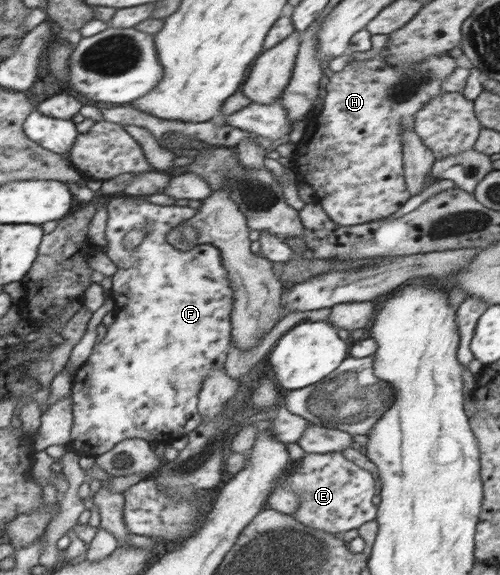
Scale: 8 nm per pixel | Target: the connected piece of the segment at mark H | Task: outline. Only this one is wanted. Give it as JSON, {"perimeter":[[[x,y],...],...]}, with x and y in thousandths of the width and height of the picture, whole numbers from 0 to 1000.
{"perimeter":[[[884,90],[884,96],[878,97],[852,99],[850,104],[836,106],[834,111],[818,120],[778,113],[768,104],[768,99],[758,94],[740,103],[704,104],[682,123],[666,125],[662,134],[648,139],[644,144],[644,153],[650,155],[646,177],[636,190],[620,193],[612,203],[612,231],[602,243],[588,250],[588,261],[580,270],[582,287],[578,292],[592,304],[590,317],[612,318],[626,327],[628,353],[646,362],[646,367],[666,388],[682,393],[706,393],[778,377],[822,341],[810,320],[810,292],[804,280],[804,231],[808,224],[824,224],[828,221],[828,197],[838,193],[852,176],[866,174],[868,169],[880,165],[884,143],[892,139],[910,118],[910,101],[902,101],[894,90]]]}

